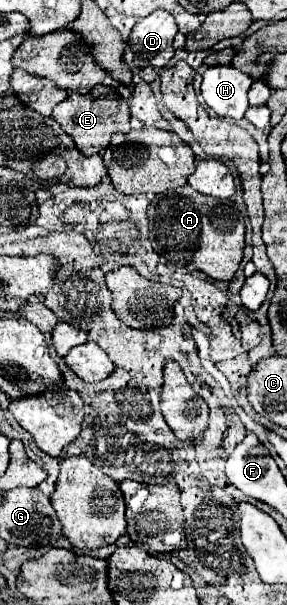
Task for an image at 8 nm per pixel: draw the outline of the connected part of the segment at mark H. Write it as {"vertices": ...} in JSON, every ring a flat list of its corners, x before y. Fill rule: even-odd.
{"vertices":[[209,66,203,74,201,94,215,114,241,120,247,104,247,92,253,78,233,66]]}

